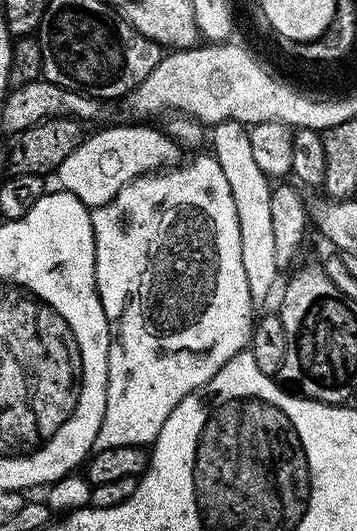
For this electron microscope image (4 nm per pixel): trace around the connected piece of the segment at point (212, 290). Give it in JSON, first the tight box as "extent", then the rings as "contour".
{"extent":[91,153,257,449],"contour":[[[206,153],[192,161],[188,167],[167,169],[150,177],[135,179],[128,187],[122,187],[105,205],[91,211],[91,224],[95,234],[95,284],[101,297],[101,305],[111,324],[113,346],[107,362],[107,400],[105,401],[105,417],[101,421],[101,429],[97,429],[95,447],[113,449],[121,445],[143,447],[155,442],[161,433],[161,425],[173,413],[173,409],[189,393],[203,387],[222,367],[244,350],[251,342],[253,316],[257,308],[251,303],[249,282],[245,275],[244,262],[241,261],[241,230],[238,225],[237,208],[221,165],[211,153]]]}

